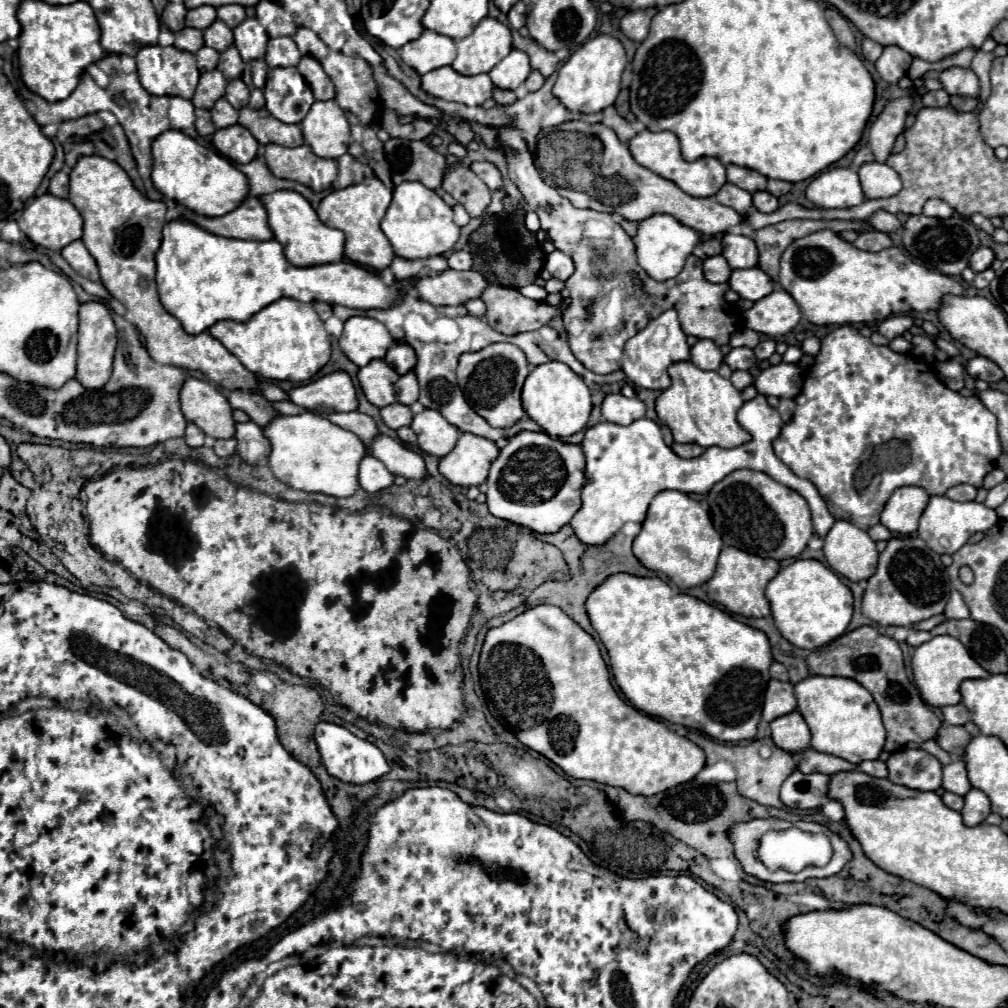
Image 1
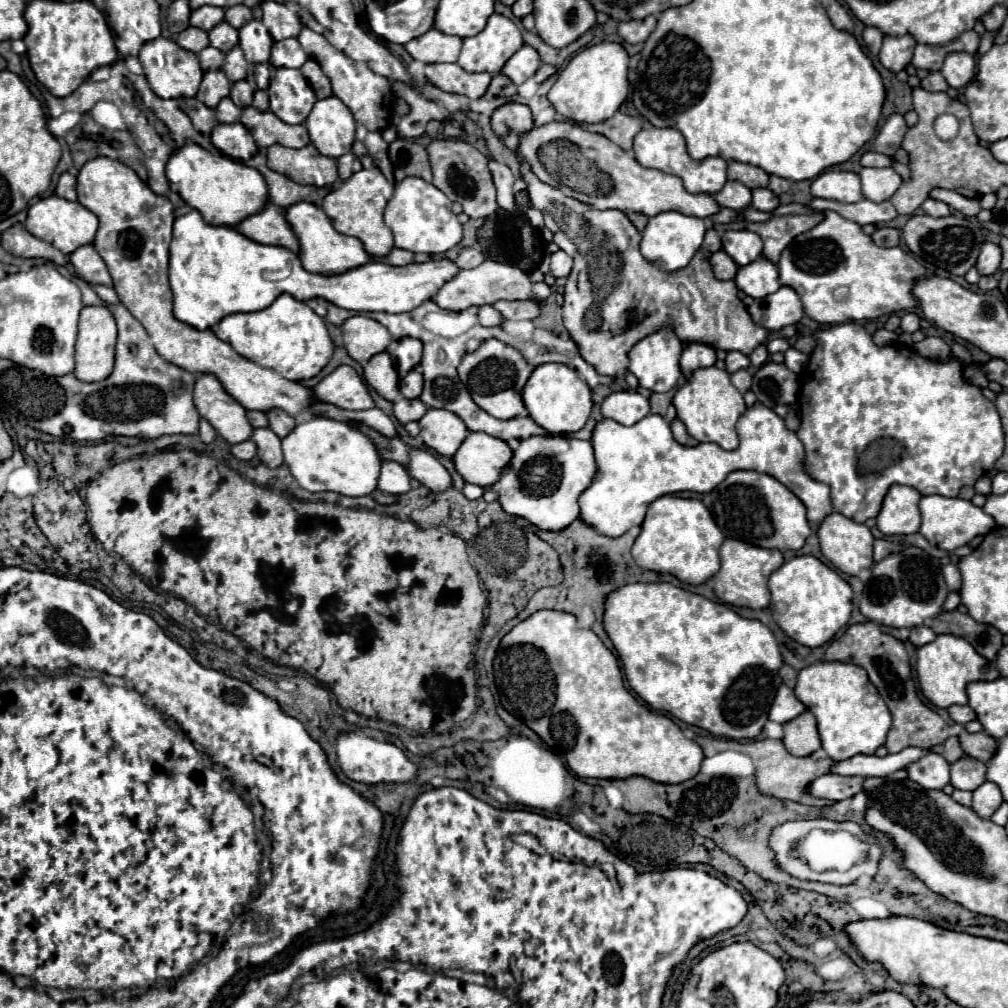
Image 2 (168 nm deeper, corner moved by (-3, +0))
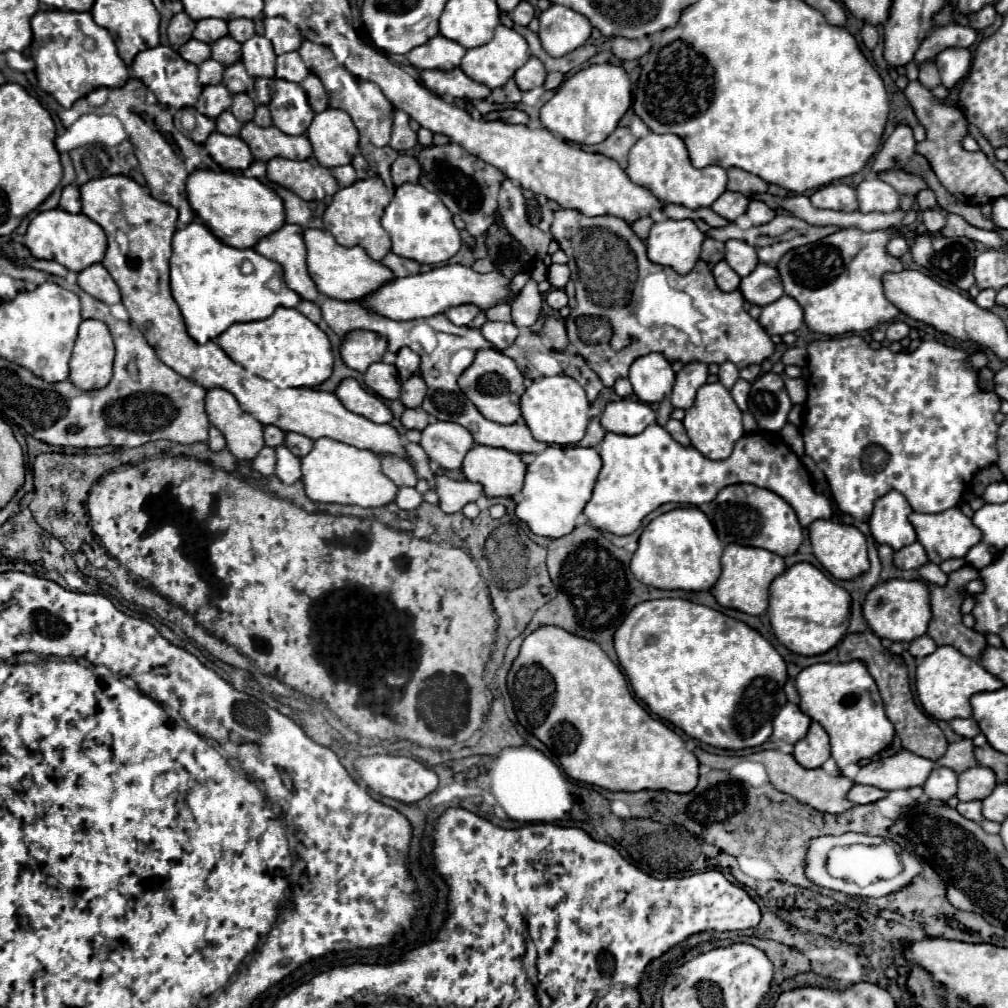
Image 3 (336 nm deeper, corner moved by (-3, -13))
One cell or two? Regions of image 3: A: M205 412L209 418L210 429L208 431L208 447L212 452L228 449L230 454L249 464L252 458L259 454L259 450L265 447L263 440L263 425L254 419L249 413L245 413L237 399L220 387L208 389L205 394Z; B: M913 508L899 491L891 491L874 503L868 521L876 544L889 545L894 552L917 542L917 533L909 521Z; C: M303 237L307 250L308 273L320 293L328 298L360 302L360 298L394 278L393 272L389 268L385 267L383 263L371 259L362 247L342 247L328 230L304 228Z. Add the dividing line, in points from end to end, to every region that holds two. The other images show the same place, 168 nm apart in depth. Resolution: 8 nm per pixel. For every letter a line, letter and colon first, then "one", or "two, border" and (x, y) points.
A: two, border (210, 426), (214, 426), (222, 434), (226, 447)
B: one
C: one

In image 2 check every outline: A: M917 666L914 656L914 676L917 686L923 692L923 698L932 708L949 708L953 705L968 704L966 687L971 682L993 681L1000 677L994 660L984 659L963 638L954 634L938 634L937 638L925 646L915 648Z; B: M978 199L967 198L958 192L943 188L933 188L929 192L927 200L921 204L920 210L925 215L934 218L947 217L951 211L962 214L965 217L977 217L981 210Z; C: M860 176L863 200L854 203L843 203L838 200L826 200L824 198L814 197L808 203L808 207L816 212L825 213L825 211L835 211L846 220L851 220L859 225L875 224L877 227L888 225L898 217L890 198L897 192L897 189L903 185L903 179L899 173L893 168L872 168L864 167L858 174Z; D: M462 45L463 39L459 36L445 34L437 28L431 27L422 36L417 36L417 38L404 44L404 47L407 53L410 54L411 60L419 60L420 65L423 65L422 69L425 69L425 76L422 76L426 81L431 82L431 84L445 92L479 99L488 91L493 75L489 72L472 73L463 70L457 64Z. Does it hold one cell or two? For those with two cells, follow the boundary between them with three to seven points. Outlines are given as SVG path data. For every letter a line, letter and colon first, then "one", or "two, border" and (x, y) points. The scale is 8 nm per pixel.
A: one
B: two, border (929, 197), (943, 201), (951, 210)
C: two, border (864, 199), (877, 202), (884, 199), (889, 200)
D: two, border (456, 63), (436, 62), (423, 65)

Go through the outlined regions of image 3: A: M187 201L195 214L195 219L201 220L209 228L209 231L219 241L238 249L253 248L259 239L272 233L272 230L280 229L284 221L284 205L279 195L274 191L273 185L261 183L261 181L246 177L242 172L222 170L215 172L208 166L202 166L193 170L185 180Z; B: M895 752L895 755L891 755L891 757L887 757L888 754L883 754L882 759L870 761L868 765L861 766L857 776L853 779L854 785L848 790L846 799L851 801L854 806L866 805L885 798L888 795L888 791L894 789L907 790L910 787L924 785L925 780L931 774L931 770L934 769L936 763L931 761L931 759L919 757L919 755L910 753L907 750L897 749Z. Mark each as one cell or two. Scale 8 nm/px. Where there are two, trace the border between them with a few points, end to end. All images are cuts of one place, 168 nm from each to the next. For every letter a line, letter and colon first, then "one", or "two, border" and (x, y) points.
A: one
B: two, border (854, 784), (870, 784), (886, 792)

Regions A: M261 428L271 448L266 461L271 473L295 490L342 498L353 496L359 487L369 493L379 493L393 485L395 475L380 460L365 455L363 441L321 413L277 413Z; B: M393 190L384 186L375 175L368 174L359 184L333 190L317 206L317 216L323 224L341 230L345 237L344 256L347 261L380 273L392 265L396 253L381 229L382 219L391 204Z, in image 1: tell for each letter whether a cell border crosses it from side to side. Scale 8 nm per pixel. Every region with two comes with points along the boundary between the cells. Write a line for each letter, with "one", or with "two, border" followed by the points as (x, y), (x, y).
A: two, border (365, 455), (358, 464), (357, 481), (359, 486)
B: one

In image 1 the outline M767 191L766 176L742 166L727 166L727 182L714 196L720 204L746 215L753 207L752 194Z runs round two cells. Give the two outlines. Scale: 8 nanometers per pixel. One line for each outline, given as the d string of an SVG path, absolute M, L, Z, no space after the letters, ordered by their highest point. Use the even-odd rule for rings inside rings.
M734 164L727 166L727 182L731 182L745 192L752 194L758 191L767 191L766 176L756 172L756 170L735 166Z
M726 182L714 196L720 204L734 208L739 214L746 215L753 207L752 193L745 192L739 186Z

